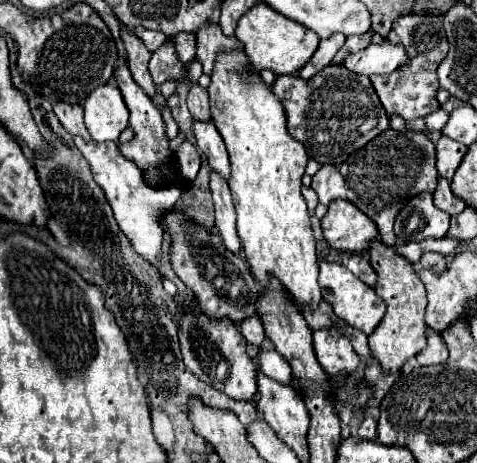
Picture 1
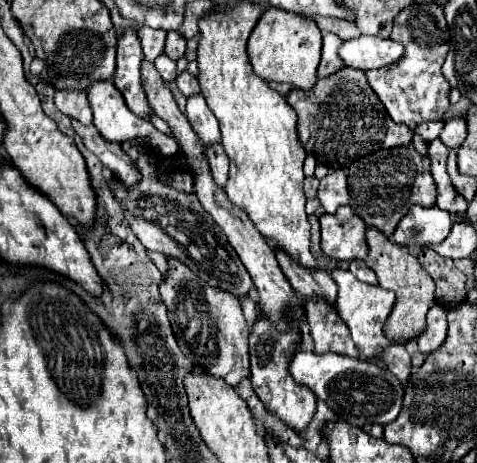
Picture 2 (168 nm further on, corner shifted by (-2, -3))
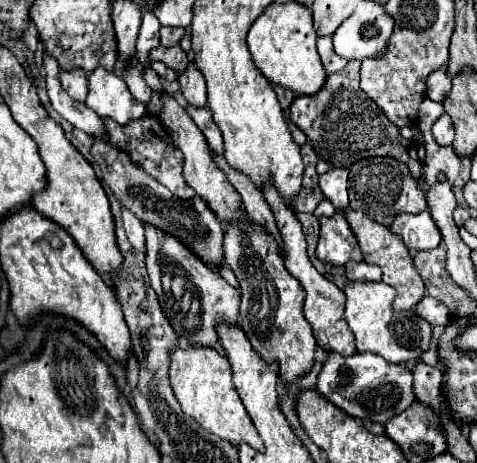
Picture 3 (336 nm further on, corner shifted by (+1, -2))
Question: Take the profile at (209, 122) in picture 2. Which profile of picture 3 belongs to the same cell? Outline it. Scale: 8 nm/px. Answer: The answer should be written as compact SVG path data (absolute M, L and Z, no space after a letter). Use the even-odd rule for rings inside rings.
M190 62L184 70L184 74L178 76L178 82L182 86L182 94L188 100L188 104L204 106L206 104L206 84L200 70L196 70L196 64Z

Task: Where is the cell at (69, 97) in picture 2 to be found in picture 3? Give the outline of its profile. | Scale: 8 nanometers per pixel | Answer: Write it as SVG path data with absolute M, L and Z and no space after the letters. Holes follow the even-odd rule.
M80 68L60 70L60 82L62 82L62 88L68 92L70 98L74 98L78 102L84 102L86 94L88 94L86 72L84 70L80 70Z

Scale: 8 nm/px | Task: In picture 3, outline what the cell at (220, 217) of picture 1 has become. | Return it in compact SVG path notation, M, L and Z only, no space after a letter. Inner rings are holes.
M188 104L186 106L186 112L196 122L196 126L202 130L202 134L206 136L210 150L214 150L216 154L222 154L224 152L222 150L222 134L220 134L220 130L218 130L218 126L216 126L216 122L212 118L212 110L208 106L196 108L196 106L190 106Z

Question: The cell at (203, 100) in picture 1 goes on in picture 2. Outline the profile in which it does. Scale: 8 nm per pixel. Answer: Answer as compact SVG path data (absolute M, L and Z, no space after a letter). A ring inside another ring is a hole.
M185 71L185 73L181 73L177 79L177 87L179 87L179 91L185 95L185 97L193 97L193 95L199 95L201 93L201 87L199 87L199 81L189 73L189 71Z

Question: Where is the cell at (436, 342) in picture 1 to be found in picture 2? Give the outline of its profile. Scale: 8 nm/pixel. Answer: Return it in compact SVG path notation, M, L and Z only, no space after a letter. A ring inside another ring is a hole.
M435 303L429 313L427 313L427 329L419 335L417 343L419 343L419 351L425 355L431 355L433 351L437 351L447 337L447 321L445 321L447 311Z

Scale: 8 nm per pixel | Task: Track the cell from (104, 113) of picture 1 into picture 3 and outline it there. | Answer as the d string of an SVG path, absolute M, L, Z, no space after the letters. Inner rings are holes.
M102 66L88 76L88 98L86 106L92 108L100 118L108 116L122 126L130 120L142 118L146 108L128 94L128 86L114 72L104 70Z

